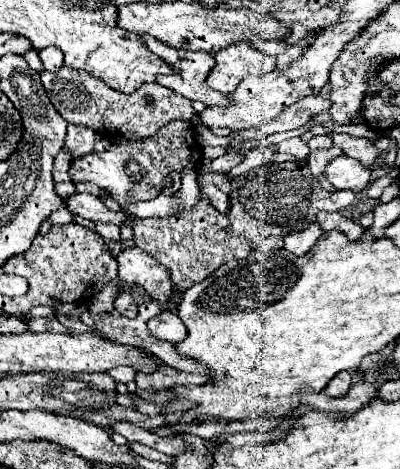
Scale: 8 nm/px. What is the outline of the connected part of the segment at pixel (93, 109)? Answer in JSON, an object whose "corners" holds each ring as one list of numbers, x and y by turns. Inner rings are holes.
{"corners":[[63,65,57,73,41,71,41,81,51,103,67,123,93,127,103,137,125,135,133,141,145,139,157,133,163,125,167,125,173,119,191,119,195,115,191,99,171,89,165,89,159,83,139,87,133,95,121,95,119,91,107,87,107,83,101,83,101,79,89,75,87,71,77,71,69,65]]}

